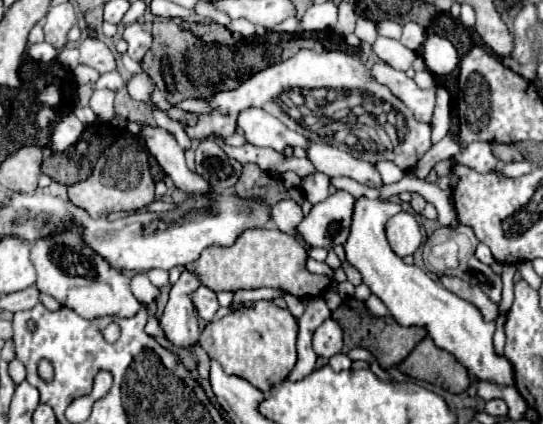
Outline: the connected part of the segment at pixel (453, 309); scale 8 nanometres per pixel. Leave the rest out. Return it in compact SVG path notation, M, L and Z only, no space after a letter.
M359 198L355 202L351 234L345 242L347 262L353 264L371 292L387 306L389 314L401 326L421 326L429 332L435 346L451 352L473 376L495 384L513 384L513 366L505 356L493 352L495 322L485 322L481 312L467 300L457 298L453 292L431 280L421 268L407 266L389 246L385 238L385 222L401 212L401 204Z

